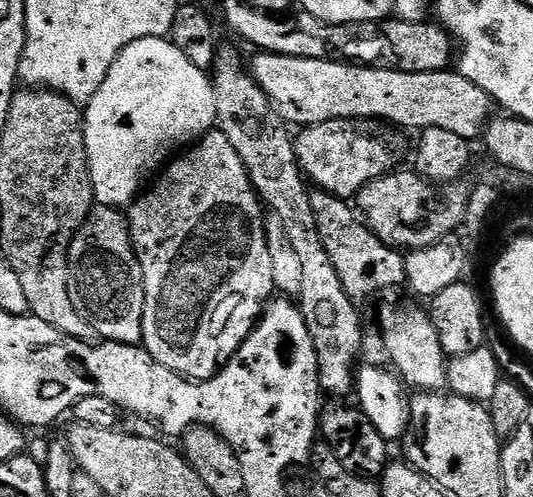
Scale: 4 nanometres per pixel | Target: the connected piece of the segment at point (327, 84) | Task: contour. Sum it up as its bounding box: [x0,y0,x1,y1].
[249,52,493,142]

